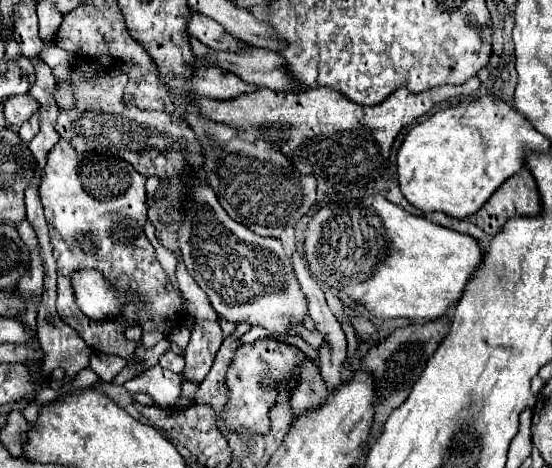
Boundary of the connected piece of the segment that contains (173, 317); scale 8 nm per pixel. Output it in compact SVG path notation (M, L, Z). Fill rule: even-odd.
M59 141L51 149L43 171L39 195L57 261L57 313L93 351L131 361L139 345L145 349L153 347L183 321L183 309L179 307L181 295L167 279L153 245L145 237L147 177L117 157L79 155L67 141ZM85 269L97 269L113 289L125 291L125 311L121 311L119 317L93 321L79 311L71 275ZM131 323L143 327L141 343L131 343L123 337L123 329Z

